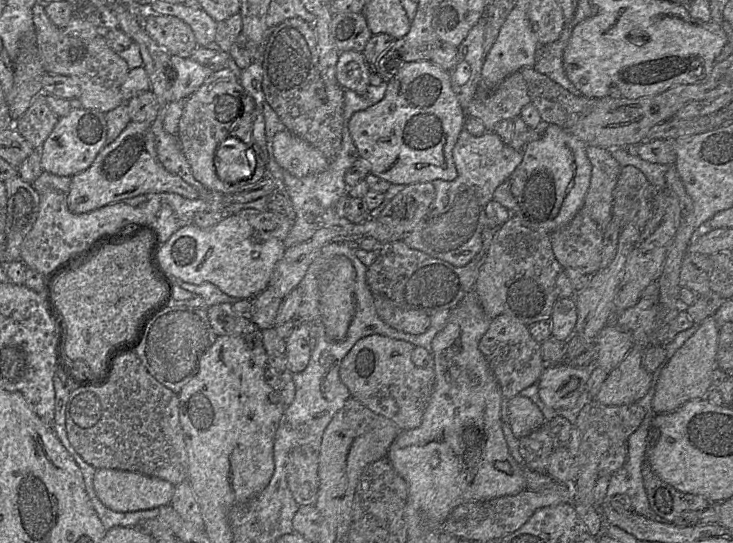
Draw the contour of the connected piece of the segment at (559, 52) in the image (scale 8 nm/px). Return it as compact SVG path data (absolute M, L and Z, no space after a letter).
M573 25L565 27L564 32L560 34L560 37L556 41L540 45L533 67L572 94L577 95L579 92L566 76L562 60L563 51L568 43L573 27Z

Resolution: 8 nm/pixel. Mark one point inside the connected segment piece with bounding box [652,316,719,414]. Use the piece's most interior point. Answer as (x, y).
(688, 375)

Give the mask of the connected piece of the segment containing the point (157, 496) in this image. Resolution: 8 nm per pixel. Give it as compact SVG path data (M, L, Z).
M102 468L95 471L94 489L100 501L107 508L116 512L131 512L170 504L174 485L166 480L137 472Z

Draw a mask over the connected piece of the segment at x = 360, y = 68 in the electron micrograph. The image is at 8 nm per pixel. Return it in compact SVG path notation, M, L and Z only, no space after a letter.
M358 51L339 53L336 65L336 77L344 90L353 90L365 96L370 85L370 68L362 54Z

